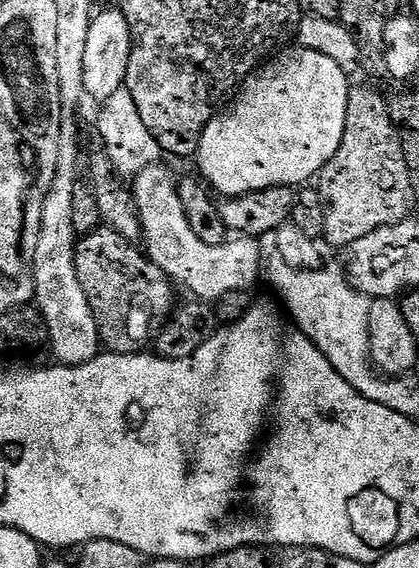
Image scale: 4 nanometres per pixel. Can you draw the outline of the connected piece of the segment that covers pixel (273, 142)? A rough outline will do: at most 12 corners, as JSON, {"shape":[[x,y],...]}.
{"shape":[[301,48],[255,69],[203,128],[226,198],[317,179],[350,81]]}

